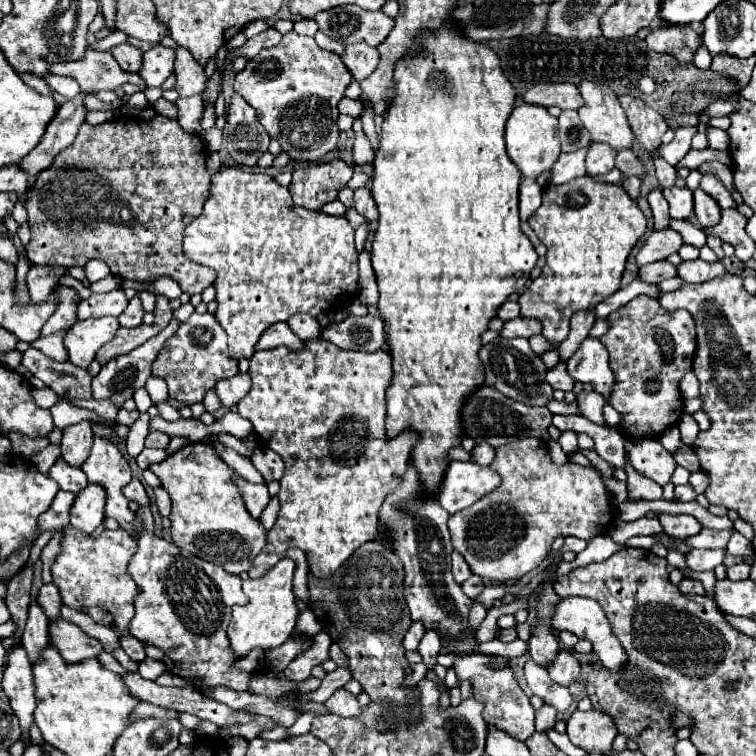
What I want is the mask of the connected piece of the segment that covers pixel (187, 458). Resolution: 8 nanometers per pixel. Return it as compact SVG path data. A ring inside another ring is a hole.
M194 442L194 444L184 446L182 450L166 456L162 462L150 466L150 470L162 480L162 488L170 494L170 500L172 500L172 512L170 512L172 542L178 548L184 548L184 550L192 552L194 556L200 556L202 560L222 566L230 574L238 574L238 576L246 574L250 564L254 562L254 558L262 552L262 548L266 544L266 530L260 524L260 520L256 520L248 514L236 484L232 484L234 470L220 460L216 450L210 448L208 444Z

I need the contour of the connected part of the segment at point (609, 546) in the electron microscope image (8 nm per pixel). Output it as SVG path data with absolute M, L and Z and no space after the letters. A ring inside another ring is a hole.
M602 532L602 534L594 536L594 538L588 542L586 550L580 552L574 562L570 562L570 564L568 564L568 562L562 562L562 564L560 564L560 570L558 570L558 576L570 572L570 570L576 568L576 566L586 566L586 564L592 564L592 562L602 562L602 560L610 558L612 554L616 554L618 548L622 548L622 544L614 542L608 532Z

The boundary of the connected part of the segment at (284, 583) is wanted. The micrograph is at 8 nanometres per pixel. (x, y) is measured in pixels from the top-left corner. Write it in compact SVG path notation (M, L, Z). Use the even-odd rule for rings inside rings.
M282 558L274 568L270 568L262 578L246 578L244 580L244 594L248 596L248 602L244 606L232 608L232 622L228 628L228 638L232 642L234 652L248 654L254 648L260 650L272 650L284 640L290 638L296 620L298 620L298 606L292 592L292 578L294 578L296 562L290 558Z

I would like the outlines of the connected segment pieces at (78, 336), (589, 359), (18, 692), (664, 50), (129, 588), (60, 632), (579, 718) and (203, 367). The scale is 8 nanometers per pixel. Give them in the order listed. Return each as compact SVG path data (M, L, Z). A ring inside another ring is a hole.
M114 316L88 318L82 322L78 320L64 336L64 346L68 350L68 362L80 368L88 368L98 348L110 342L118 328L120 324L118 324L118 318Z
M588 336L582 346L574 352L574 356L566 362L568 372L578 382L592 382L594 390L608 398L612 392L612 370L608 366L608 350L600 342L600 338Z
M12 646L8 650L8 662L2 676L2 688L10 698L12 710L18 716L22 736L28 734L34 722L34 708L36 708L36 688L34 688L34 674L32 662L24 650L24 646Z
M666 26L652 30L646 44L656 53L674 56L680 63L689 63L700 48L700 26Z
M68 526L62 534L62 550L52 564L52 576L62 592L64 604L90 614L96 622L112 626L112 630L128 630L134 616L134 598L138 594L136 582L128 574L128 562L136 552L136 540L124 530L104 530L92 536Z
M62 618L50 622L50 644L58 648L62 658L68 662L80 662L82 658L104 652L104 646L98 638L84 634L76 624L70 624Z
M574 710L566 724L572 744L584 748L586 752L608 754L618 734L614 720L610 720L604 712L598 710L588 710L588 712Z
M192 314L182 322L174 336L170 336L160 350L154 370L156 376L162 376L168 382L170 398L176 398L188 406L202 402L206 390L210 390L218 380L230 378L238 372L238 362L228 356L226 332L212 314Z

